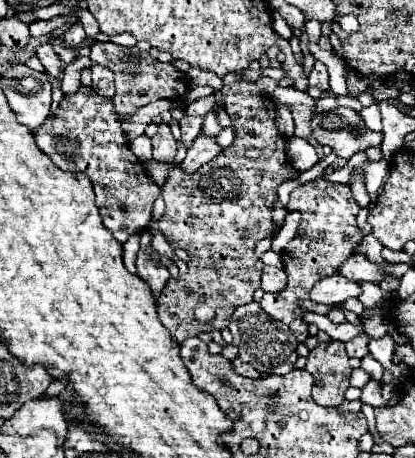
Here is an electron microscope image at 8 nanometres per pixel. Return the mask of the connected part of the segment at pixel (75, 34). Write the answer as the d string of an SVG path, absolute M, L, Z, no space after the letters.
M73 23L73 25L61 35L61 39L63 39L65 43L69 43L69 45L83 45L85 39L87 39L87 35L85 35L85 29L83 29L81 23Z

